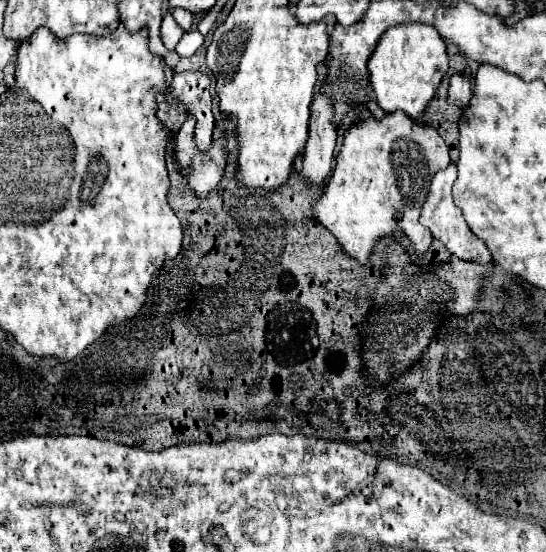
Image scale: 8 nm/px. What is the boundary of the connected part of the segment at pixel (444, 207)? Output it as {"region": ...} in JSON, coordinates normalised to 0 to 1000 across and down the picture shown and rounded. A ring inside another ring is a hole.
{"region":[[[828,293],[817,308],[806,308],[799,312],[799,319],[791,322],[791,337],[788,337],[788,351],[777,366],[777,377],[773,377],[773,391],[769,391],[769,406],[777,406],[777,413],[784,413],[791,420],[791,431],[806,435],[817,453],[846,471],[864,471],[864,475],[897,475],[897,457],[890,449],[890,442],[883,435],[875,435],[857,406],[850,402],[846,388],[842,388],[842,377],[832,373],[828,366],[828,333],[835,326],[835,293]]]}

